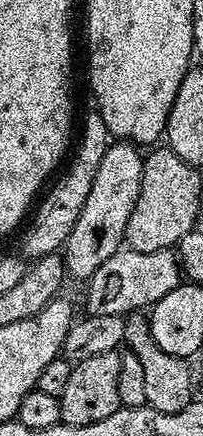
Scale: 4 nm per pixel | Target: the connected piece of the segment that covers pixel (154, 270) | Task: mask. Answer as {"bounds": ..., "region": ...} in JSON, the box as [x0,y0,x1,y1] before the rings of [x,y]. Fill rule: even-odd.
{"bounds":[84,246,182,316],"region":[[[125,246],[111,254],[111,258],[107,258],[107,262],[103,262],[103,266],[99,266],[89,277],[84,311],[90,316],[135,314],[140,311],[139,308],[152,309],[153,304],[163,298],[163,294],[171,294],[171,290],[182,283],[181,262],[173,248],[140,252]]]}

